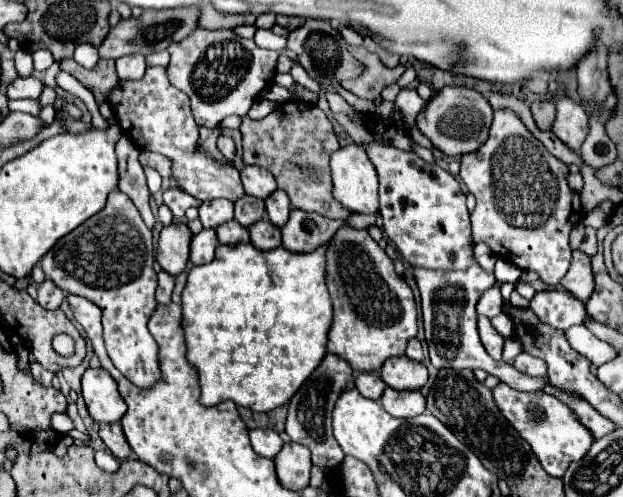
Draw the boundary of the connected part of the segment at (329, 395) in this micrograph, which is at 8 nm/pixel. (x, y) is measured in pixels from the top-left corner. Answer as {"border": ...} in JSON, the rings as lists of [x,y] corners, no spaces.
{"border":[[[328,353],[318,369],[302,383],[302,387],[294,393],[288,405],[288,419],[286,419],[286,433],[294,443],[306,445],[312,453],[312,463],[324,471],[328,479],[336,479],[340,475],[340,463],[344,459],[344,453],[338,445],[338,441],[332,435],[332,409],[336,399],[354,387],[352,369],[346,361],[340,357],[334,357]]]}

